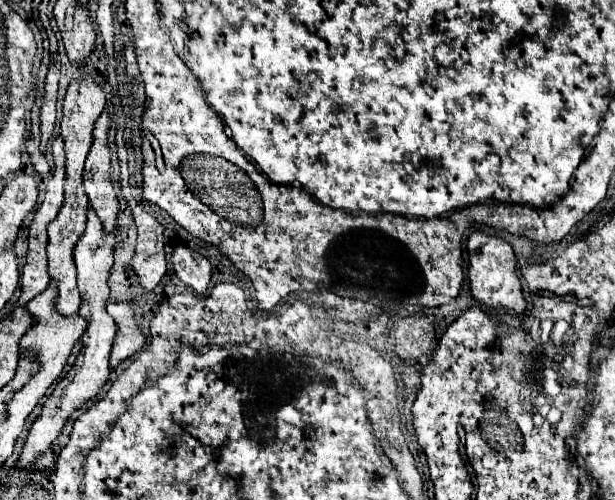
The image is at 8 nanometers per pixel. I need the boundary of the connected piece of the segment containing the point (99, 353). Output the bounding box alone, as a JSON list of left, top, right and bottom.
[16,209,116,469]

